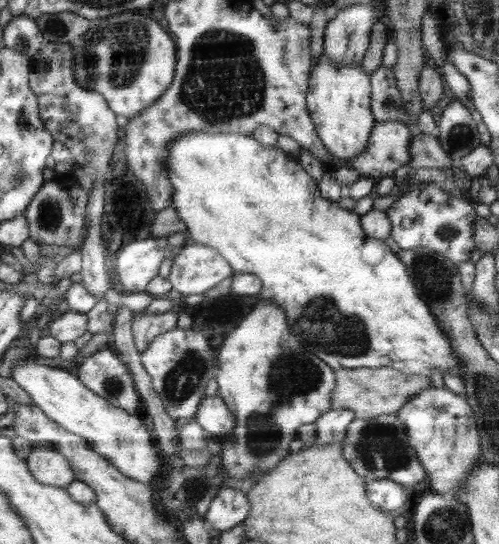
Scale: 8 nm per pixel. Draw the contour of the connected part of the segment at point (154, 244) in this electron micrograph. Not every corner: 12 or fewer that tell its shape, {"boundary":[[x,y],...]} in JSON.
{"boundary":[[138,238],[114,256],[119,289],[144,292],[169,250]]}

